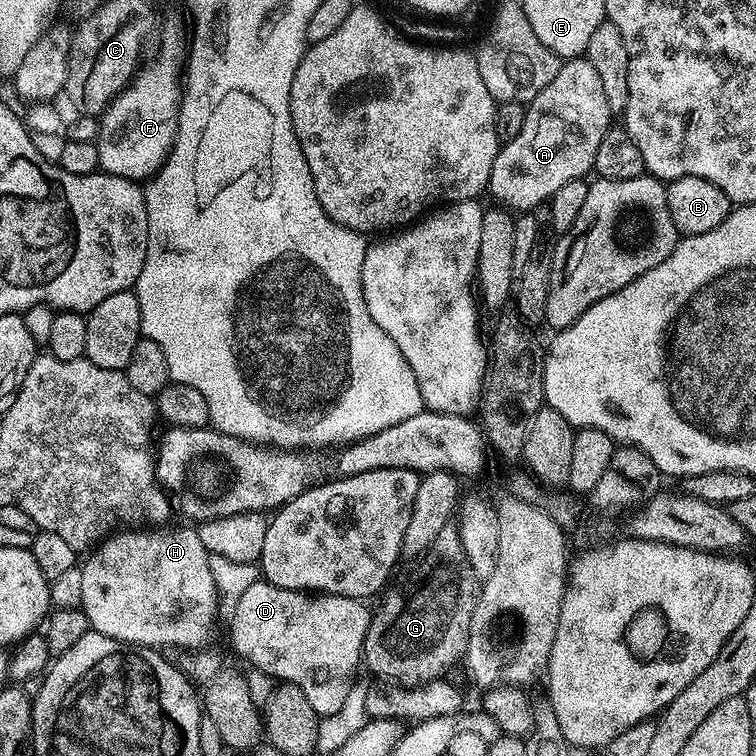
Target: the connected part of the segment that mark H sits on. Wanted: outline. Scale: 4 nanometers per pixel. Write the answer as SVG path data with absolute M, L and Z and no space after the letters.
M156 526L151 530L120 530L115 534L103 539L99 544L95 545L87 553L88 561L83 561L82 564L82 598L79 607L83 608L86 618L88 619L89 629L98 634L102 634L106 638L114 638L115 640L121 640L123 644L139 644L141 648L155 648L157 650L168 650L164 648L188 648L186 650L200 650L203 649L204 643L212 636L212 627L216 624L216 616L218 617L218 593L216 590L214 577L210 572L210 556L206 550L206 546L202 546L202 538L200 537L199 531L195 527L192 528L168 528L169 526Z

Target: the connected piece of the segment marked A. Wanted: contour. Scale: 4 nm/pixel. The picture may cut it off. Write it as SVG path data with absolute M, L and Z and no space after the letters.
M577 58L575 60L566 60L561 63L558 74L554 74L554 78L550 82L550 86L546 86L532 100L526 104L526 122L522 122L522 131L512 140L505 140L501 143L500 153L494 158L494 166L490 170L490 178L488 179L487 195L492 195L497 200L501 209L507 210L512 214L528 214L539 206L547 205L552 199L554 190L559 190L561 186L566 186L566 182L574 182L575 180L583 180L594 169L594 154L598 154L598 142L602 142L602 138L606 138L609 128L613 127L614 113L610 110L610 106L606 106L606 93L602 91L602 81L598 78L598 73L594 70L594 66L590 66L587 58Z

